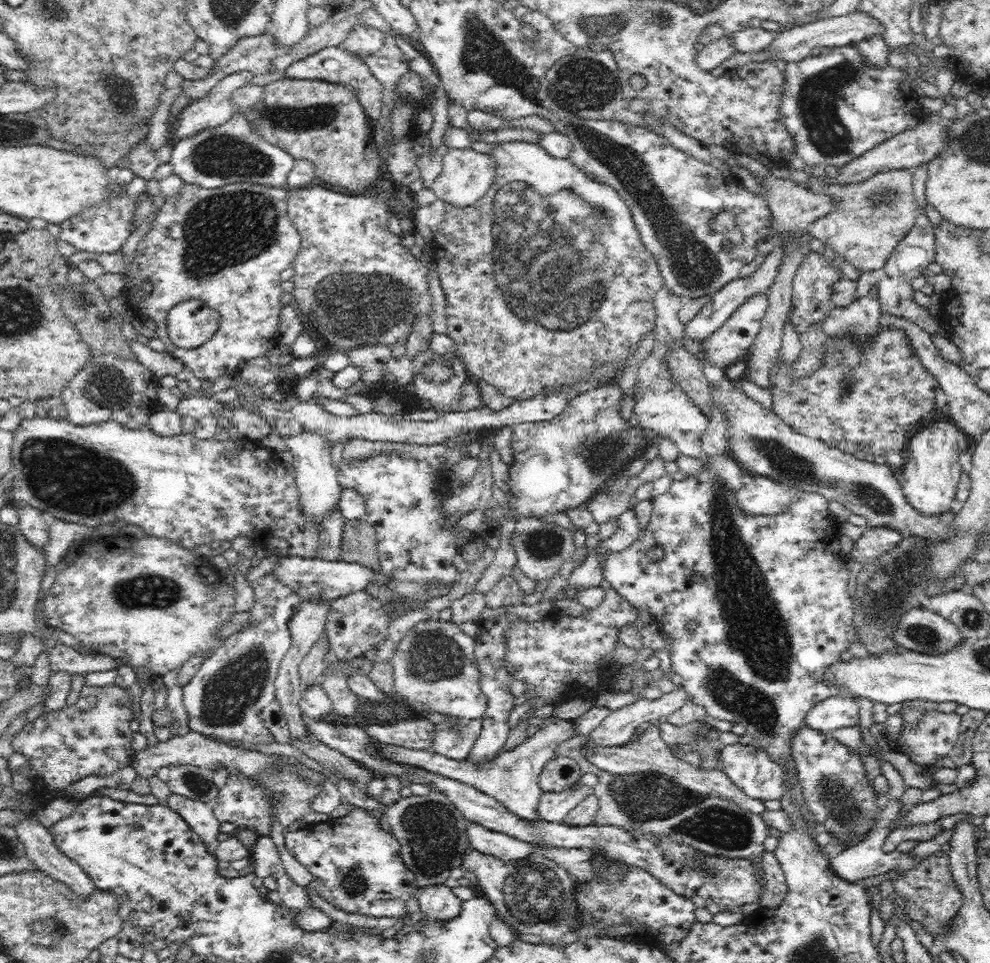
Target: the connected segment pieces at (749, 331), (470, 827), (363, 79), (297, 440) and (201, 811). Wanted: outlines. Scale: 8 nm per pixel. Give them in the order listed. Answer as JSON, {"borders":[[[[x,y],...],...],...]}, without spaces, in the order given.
{"borders":[[[[760,293],[748,298],[738,307],[738,310],[703,342],[704,357],[720,368],[727,368],[730,364],[745,360],[747,349],[750,348],[757,337],[761,327],[762,317],[765,315],[769,302],[767,293]]],[[[474,822],[466,824],[466,833],[472,849],[491,854],[502,862],[527,858],[535,850],[533,844],[521,842],[512,836],[490,830]]],[[[342,46],[328,47],[302,60],[293,62],[292,66],[287,69],[285,77],[289,77],[290,79],[324,80],[333,84],[350,87],[356,98],[358,98],[360,105],[364,108],[366,117],[372,121],[372,128],[376,126],[378,120],[381,120],[382,98],[384,98],[382,83],[372,75],[364,59],[350,53],[350,51],[342,48]]],[[[303,431],[296,436],[284,439],[286,449],[290,450],[293,456],[294,481],[298,489],[298,502],[300,509],[304,511],[304,515],[312,517],[316,523],[324,518],[324,515],[339,504],[341,491],[343,490],[337,472],[332,465],[330,457],[330,442],[326,441],[320,433]]],[[[174,793],[168,797],[167,805],[190,825],[195,835],[204,842],[207,851],[215,854],[220,844],[218,828],[220,828],[221,822],[213,813],[213,805]]]]}

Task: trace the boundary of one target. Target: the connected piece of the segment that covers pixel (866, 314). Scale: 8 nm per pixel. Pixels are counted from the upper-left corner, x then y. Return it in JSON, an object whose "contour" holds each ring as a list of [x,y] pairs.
{"contour":[[[872,286],[865,296],[856,299],[850,306],[834,307],[824,316],[823,331],[828,338],[846,338],[846,334],[856,334],[859,344],[872,340],[872,335],[880,328],[882,316],[877,286]]]}

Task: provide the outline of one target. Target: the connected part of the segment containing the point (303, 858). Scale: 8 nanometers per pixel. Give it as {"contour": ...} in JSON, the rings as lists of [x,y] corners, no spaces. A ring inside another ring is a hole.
{"contour":[[[354,807],[354,810],[343,816],[342,818],[321,818],[319,822],[315,823],[305,823],[305,825],[296,831],[288,831],[288,834],[285,834],[286,848],[300,864],[303,864],[310,874],[312,874],[313,879],[311,880],[310,885],[307,888],[312,888],[316,890],[318,895],[321,898],[325,898],[332,906],[336,908],[340,908],[340,910],[344,910],[348,914],[362,914],[364,916],[374,916],[376,918],[380,918],[386,916],[399,918],[400,916],[404,916],[406,914],[406,902],[410,900],[410,898],[415,896],[416,890],[419,888],[418,883],[416,882],[415,874],[406,866],[404,859],[401,857],[400,852],[400,842],[396,840],[396,838],[392,835],[392,833],[385,832],[382,827],[378,824],[378,820],[381,818],[384,819],[383,812],[381,810],[367,810],[364,808]]]}

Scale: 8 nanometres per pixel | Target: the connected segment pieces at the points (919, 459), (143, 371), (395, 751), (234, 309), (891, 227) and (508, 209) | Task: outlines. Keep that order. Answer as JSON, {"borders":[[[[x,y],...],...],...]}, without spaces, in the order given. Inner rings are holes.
{"borders":[[[[932,422],[909,437],[906,461],[902,470],[902,492],[910,506],[922,515],[932,516],[950,511],[956,506],[955,492],[962,466],[958,456],[969,448],[971,438],[952,422]]],[[[92,350],[87,366],[61,390],[62,406],[67,410],[67,419],[78,426],[116,421],[130,429],[149,426],[150,416],[159,404],[156,389],[159,379],[139,362],[124,362],[114,356],[105,356]]],[[[549,716],[538,726],[535,735],[527,739],[511,750],[501,752],[494,760],[476,766],[470,760],[454,760],[447,756],[438,754],[433,750],[414,750],[393,744],[377,742],[376,751],[390,761],[404,763],[413,767],[424,768],[430,772],[441,774],[446,778],[453,778],[460,782],[474,785],[478,790],[485,792],[488,796],[494,797],[501,802],[512,814],[527,820],[536,822],[541,818],[538,816],[538,802],[543,790],[539,783],[539,774],[544,770],[546,763],[554,757],[554,751],[564,740],[575,736],[574,722],[562,718]]],[[[234,182],[215,189],[207,189],[200,185],[184,183],[178,194],[174,194],[172,198],[165,199],[165,204],[158,212],[157,218],[152,222],[150,231],[145,234],[144,238],[138,243],[133,262],[130,264],[130,280],[126,288],[128,291],[128,305],[131,305],[133,294],[140,290],[140,282],[142,280],[152,283],[152,292],[147,294],[137,304],[137,308],[134,308],[135,314],[146,315],[154,320],[157,326],[157,337],[164,341],[165,352],[175,357],[177,360],[180,360],[196,377],[200,378],[200,380],[215,381],[223,375],[238,377],[237,372],[240,368],[240,364],[252,360],[252,358],[265,355],[271,348],[277,351],[280,345],[279,316],[282,308],[280,298],[282,298],[283,291],[282,287],[280,287],[280,275],[283,270],[286,270],[288,266],[293,264],[296,253],[301,247],[300,233],[298,233],[298,229],[296,229],[296,226],[291,223],[287,216],[287,191],[287,187],[274,187],[264,184],[254,184],[253,182]],[[190,299],[197,299],[198,301],[205,302],[210,308],[216,310],[220,315],[220,326],[204,344],[193,349],[181,349],[170,340],[169,334],[167,333],[167,314],[175,304]]],[[[896,169],[886,172],[876,173],[867,181],[846,184],[844,195],[841,197],[840,204],[834,212],[819,218],[807,228],[808,238],[817,238],[827,247],[828,253],[835,259],[841,258],[853,264],[862,273],[882,268],[889,259],[892,251],[908,235],[916,216],[918,216],[918,205],[912,188],[912,175],[906,169]]],[[[504,142],[498,145],[490,152],[496,161],[496,174],[489,190],[475,205],[457,210],[452,204],[447,204],[445,216],[432,242],[432,258],[437,265],[435,274],[441,282],[446,302],[446,334],[454,341],[458,358],[475,382],[484,380],[486,384],[492,384],[502,394],[517,401],[538,395],[544,397],[547,392],[564,385],[584,383],[592,374],[594,363],[611,363],[617,368],[601,378],[600,384],[617,382],[616,377],[620,376],[628,356],[636,352],[638,342],[655,328],[656,311],[653,302],[656,293],[664,285],[658,262],[643,245],[630,207],[613,186],[588,177],[569,158],[551,156],[538,142]]]]}

